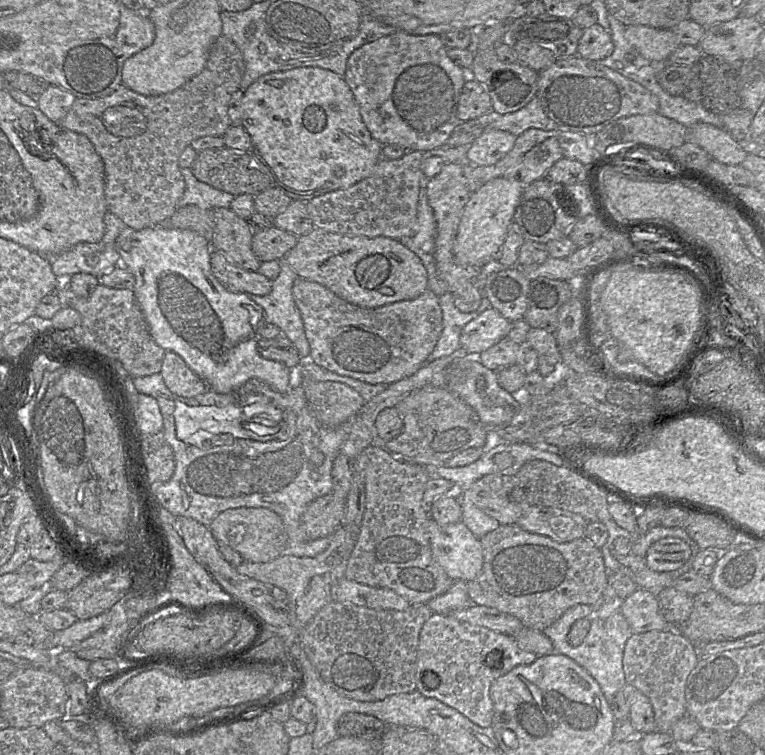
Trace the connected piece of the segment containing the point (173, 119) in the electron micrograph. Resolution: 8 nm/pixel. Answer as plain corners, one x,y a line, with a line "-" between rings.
221,35
211,46
203,70
172,92
145,96
121,84
105,97
75,99
60,126
85,135
103,160
105,199
109,212
135,230
158,226
174,214
185,191
179,157
192,141
205,136
225,134
231,126
229,103
232,95
240,89
244,73
245,61
240,49

